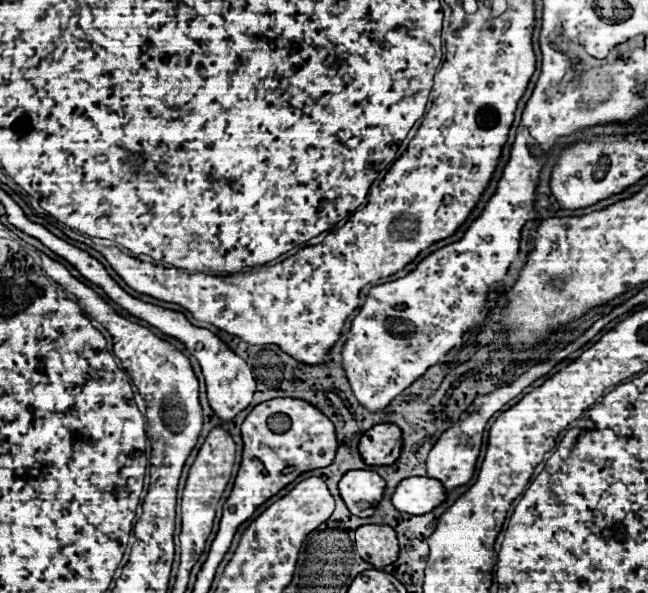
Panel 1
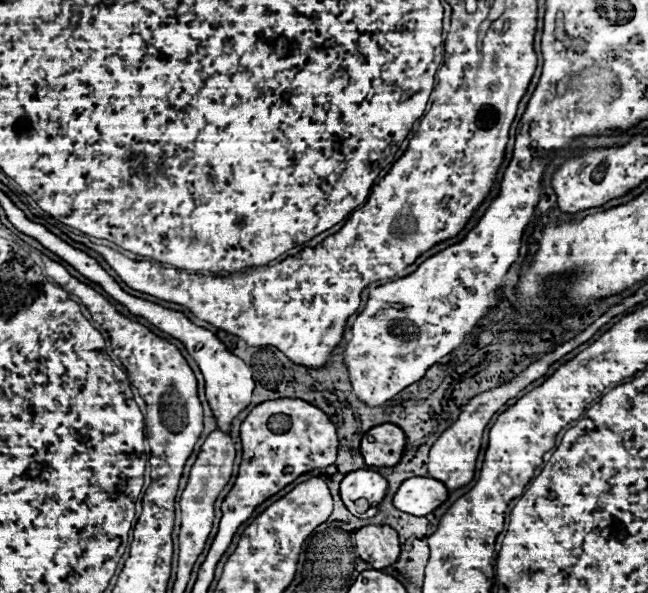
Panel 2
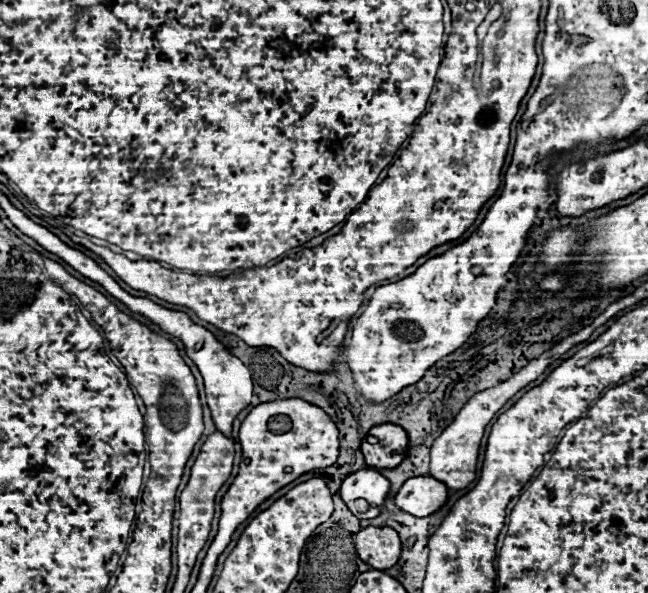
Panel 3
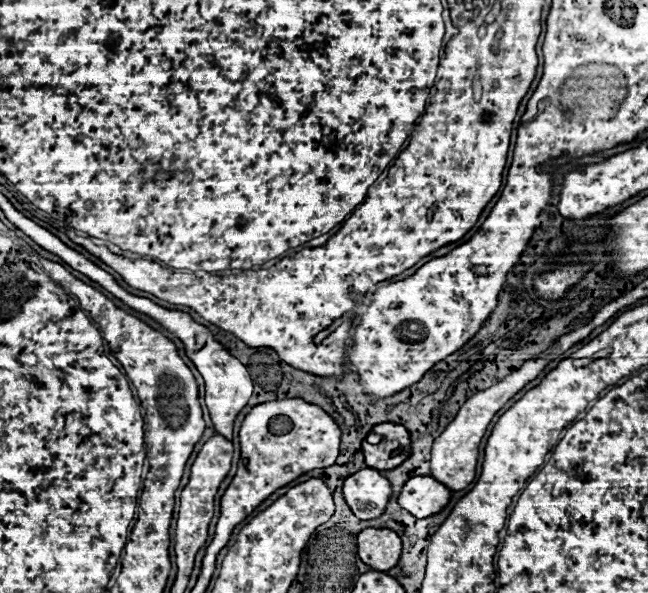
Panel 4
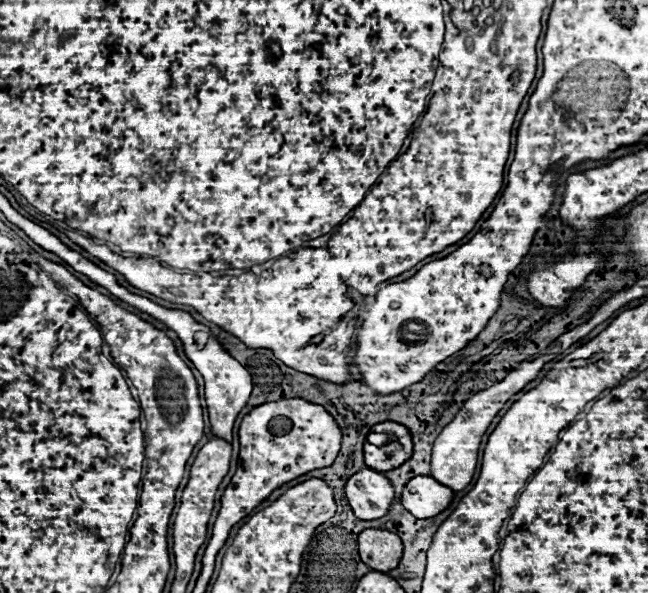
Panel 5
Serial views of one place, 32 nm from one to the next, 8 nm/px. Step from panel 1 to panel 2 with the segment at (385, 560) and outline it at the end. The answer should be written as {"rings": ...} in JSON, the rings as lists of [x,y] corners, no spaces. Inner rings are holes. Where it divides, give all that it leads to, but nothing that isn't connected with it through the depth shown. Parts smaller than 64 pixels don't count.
{"rings":[[[364,526],[356,532],[356,550],[372,568],[388,568],[400,554],[398,534],[390,526]]]}

